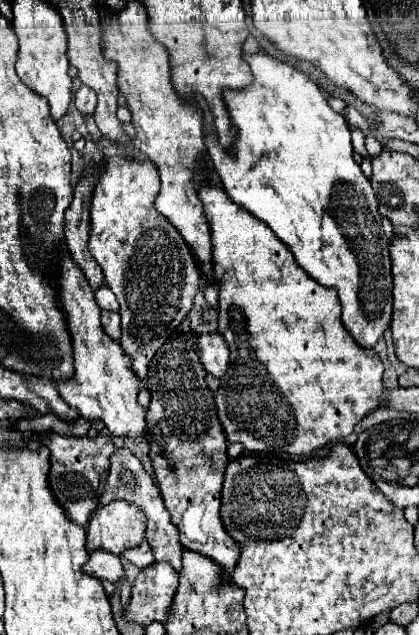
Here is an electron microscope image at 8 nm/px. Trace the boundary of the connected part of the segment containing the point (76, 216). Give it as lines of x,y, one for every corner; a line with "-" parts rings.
96,176
80,178
80,182
74,186
74,198
64,214
64,238
66,246
70,250
72,260
78,264
78,268
84,272
86,280
90,282
92,290
100,288
104,284
104,274
100,270
100,264
90,256
88,252
88,234
90,234
90,200
94,184
98,182

